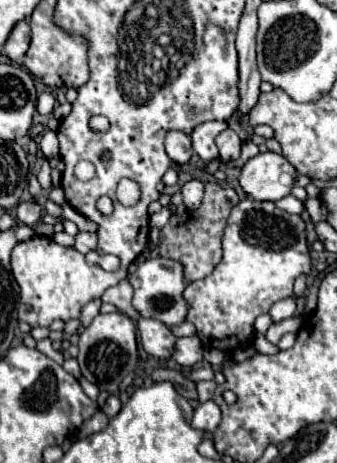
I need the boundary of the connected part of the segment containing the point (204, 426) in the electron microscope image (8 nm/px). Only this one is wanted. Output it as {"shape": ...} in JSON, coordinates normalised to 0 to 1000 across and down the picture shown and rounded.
{"shape":[[[617,864],[605,873],[593,873],[576,886],[576,903],[570,903],[570,924],[605,929],[605,933],[635,933],[653,916],[653,881],[641,868]]]}

